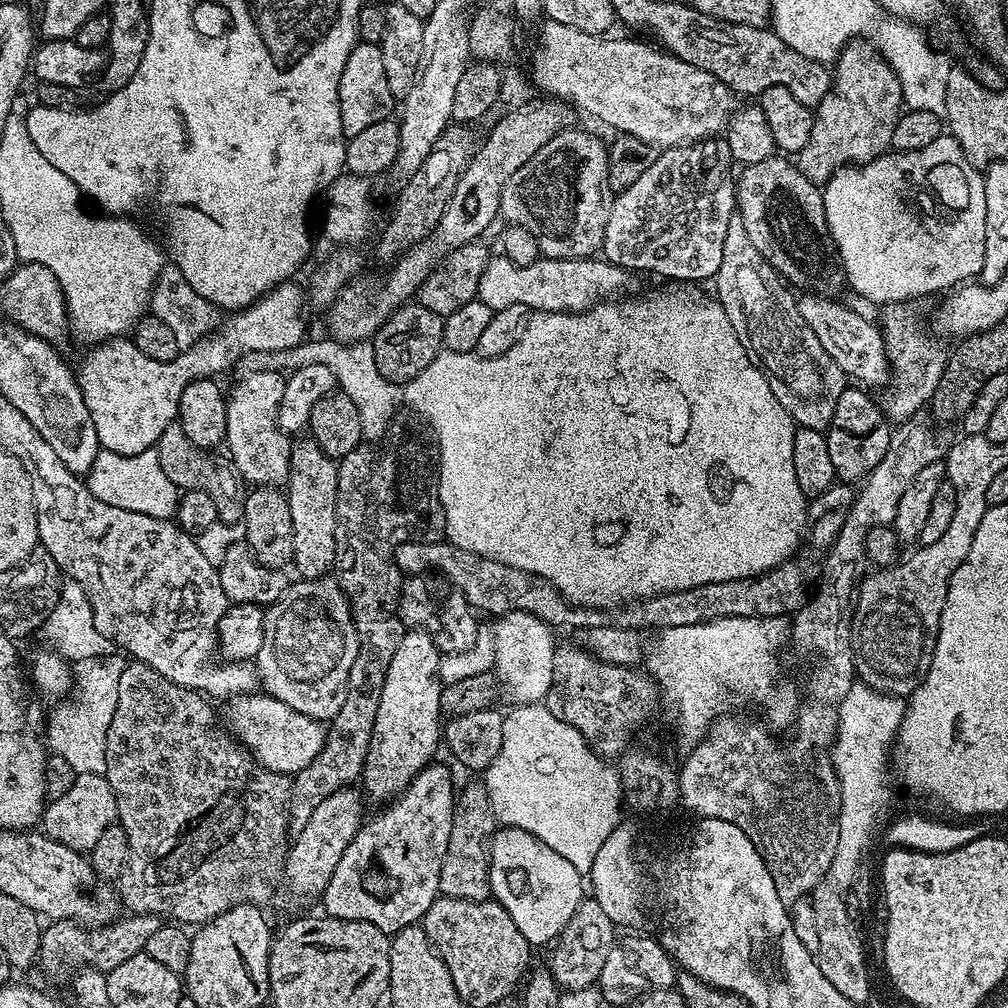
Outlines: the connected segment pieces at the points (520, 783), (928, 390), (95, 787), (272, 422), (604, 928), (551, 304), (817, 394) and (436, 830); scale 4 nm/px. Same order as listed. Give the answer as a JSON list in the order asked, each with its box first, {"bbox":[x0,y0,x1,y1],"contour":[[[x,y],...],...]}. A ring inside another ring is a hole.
[{"bbox":[482,703,622,874],"contour":[[[543,703],[522,704],[511,709],[512,713],[504,716],[502,726],[502,750],[498,758],[482,773],[482,783],[490,794],[492,809],[497,821],[510,828],[521,828],[534,838],[546,842],[550,850],[558,850],[566,862],[571,862],[574,870],[581,874],[591,873],[594,858],[606,838],[621,823],[620,792],[622,776],[611,768],[594,751],[593,745],[577,728],[571,728],[562,718],[550,714]]]},{"bbox":[882,302,946,422],"contour":[[[901,302],[883,309],[884,345],[888,351],[890,365],[890,387],[882,399],[882,407],[887,419],[892,422],[911,420],[920,407],[927,405],[936,392],[938,382],[944,373],[946,352],[943,352],[928,336],[920,333],[916,320],[908,316],[909,305]],[[892,388],[892,389],[891,389]]]},{"bbox":[42,774,117,854],"contour":[[[79,774],[74,786],[70,786],[62,798],[47,801],[42,831],[49,840],[62,842],[62,846],[70,846],[70,850],[88,854],[99,836],[114,823],[117,823],[116,803],[108,779],[98,774]]]},{"bbox":[226,370,293,486],"contour":[[[259,370],[244,376],[227,397],[226,452],[236,469],[252,486],[280,486],[288,479],[292,465],[293,437],[276,425],[285,377]]]},{"bbox":[550,898,617,993],"contour":[[[594,898],[580,901],[578,910],[570,914],[570,922],[566,922],[566,926],[555,941],[556,953],[550,961],[552,977],[565,993],[591,988],[599,981],[602,966],[606,962],[606,954],[610,954],[617,943],[616,932],[617,925],[613,924],[612,919],[603,912],[602,906],[598,906]]]},{"bbox":[476,254,629,312],"contour":[[[496,254],[489,259],[486,270],[482,270],[482,282],[478,282],[476,295],[479,300],[486,302],[486,306],[490,306],[493,312],[506,310],[506,306],[515,304],[537,312],[585,312],[597,298],[615,293],[612,291],[622,287],[628,276],[629,273],[625,269],[616,264],[609,264],[603,258],[541,258],[528,266],[518,266],[510,262],[510,258]]]},{"bbox":[715,214,846,432],"contour":[[[736,214],[730,218],[730,226],[726,226],[722,266],[716,271],[715,284],[715,299],[726,310],[730,326],[734,326],[764,369],[774,398],[782,402],[799,427],[819,432],[827,430],[834,418],[834,406],[838,406],[838,398],[842,398],[846,387],[844,371],[822,350],[822,342],[814,338],[814,330],[806,326],[798,310],[793,289],[772,269],[770,262],[758,254],[746,234],[746,226]]]},{"bbox":[322,763,457,934],"contour":[[[440,763],[426,765],[385,807],[388,809],[372,821],[369,819],[350,846],[346,846],[346,854],[342,854],[334,874],[330,874],[330,882],[322,897],[323,911],[331,919],[370,922],[370,926],[378,926],[378,930],[389,934],[423,921],[426,910],[430,910],[440,895],[438,874],[442,874],[442,858],[446,858],[446,842],[450,842],[450,822],[454,818],[456,805],[457,789],[452,788],[452,772]]]}]

